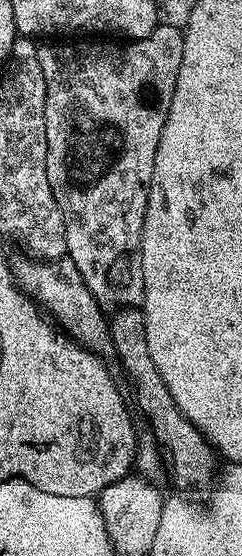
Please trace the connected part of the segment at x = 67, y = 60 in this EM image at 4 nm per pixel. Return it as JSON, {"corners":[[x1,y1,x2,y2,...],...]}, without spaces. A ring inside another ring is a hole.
{"corners":[[160,22,141,40,116,42,120,44,68,43,72,42,44,42,38,47,38,66,42,66,42,78,46,78,46,178,50,178,50,190,54,190,58,210,62,210,68,247,66,256,74,262,101,308,139,309,144,303,140,243,148,205,148,188,144,185,146,172,136,170,134,178,138,184,134,184,134,180,126,184,124,178,120,184,110,184,114,176,104,176,102,180,102,174,90,174,86,170,98,170,98,164,106,168,106,152,100,150,100,118,160,118,162,112,170,114,170,102,182,66,184,34,173,24]]}

